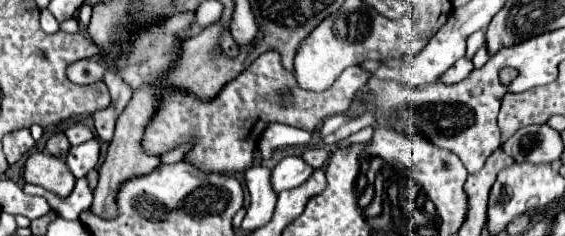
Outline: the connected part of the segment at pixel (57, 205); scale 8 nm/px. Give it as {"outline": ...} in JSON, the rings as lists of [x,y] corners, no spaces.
{"outline":[[[79,178],[77,184],[75,184],[75,190],[65,200],[53,196],[51,192],[47,192],[41,186],[31,186],[31,184],[25,184],[23,192],[31,194],[31,196],[39,194],[39,196],[47,198],[51,208],[55,208],[57,214],[61,218],[65,218],[65,220],[77,220],[81,216],[81,212],[87,210],[91,206],[91,202],[93,202],[93,190],[91,190],[91,186],[87,186],[87,178]]]}

